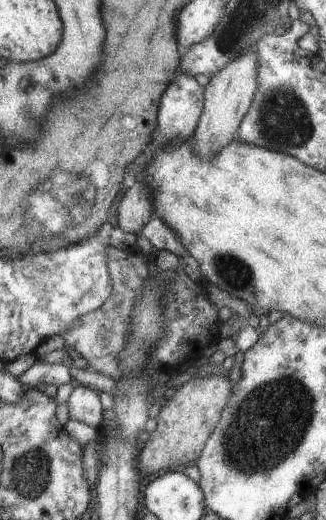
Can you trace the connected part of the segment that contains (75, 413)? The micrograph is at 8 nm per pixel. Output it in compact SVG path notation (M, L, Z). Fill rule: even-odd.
M78 385L72 388L64 404L67 407L69 418L97 429L102 413L98 396L98 391L89 386Z

